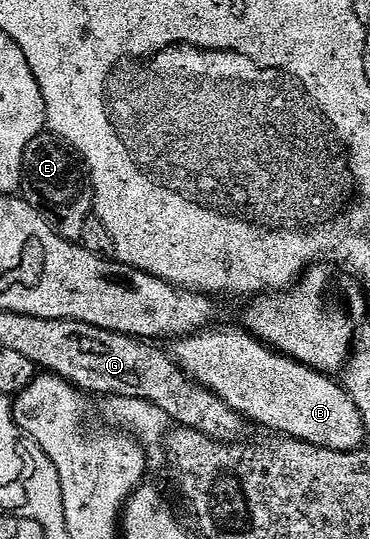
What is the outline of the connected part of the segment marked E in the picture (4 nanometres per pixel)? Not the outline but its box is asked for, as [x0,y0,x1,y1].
[19,133,95,241]

